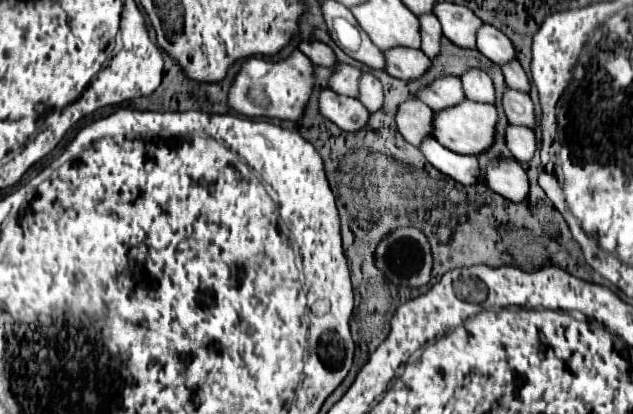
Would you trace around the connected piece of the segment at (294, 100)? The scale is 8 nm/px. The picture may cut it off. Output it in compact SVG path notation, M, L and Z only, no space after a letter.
M294 51L284 61L266 61L260 57L252 57L242 65L238 77L234 79L228 103L232 109L248 117L298 121L306 111L312 89L314 89L314 65L304 53Z

